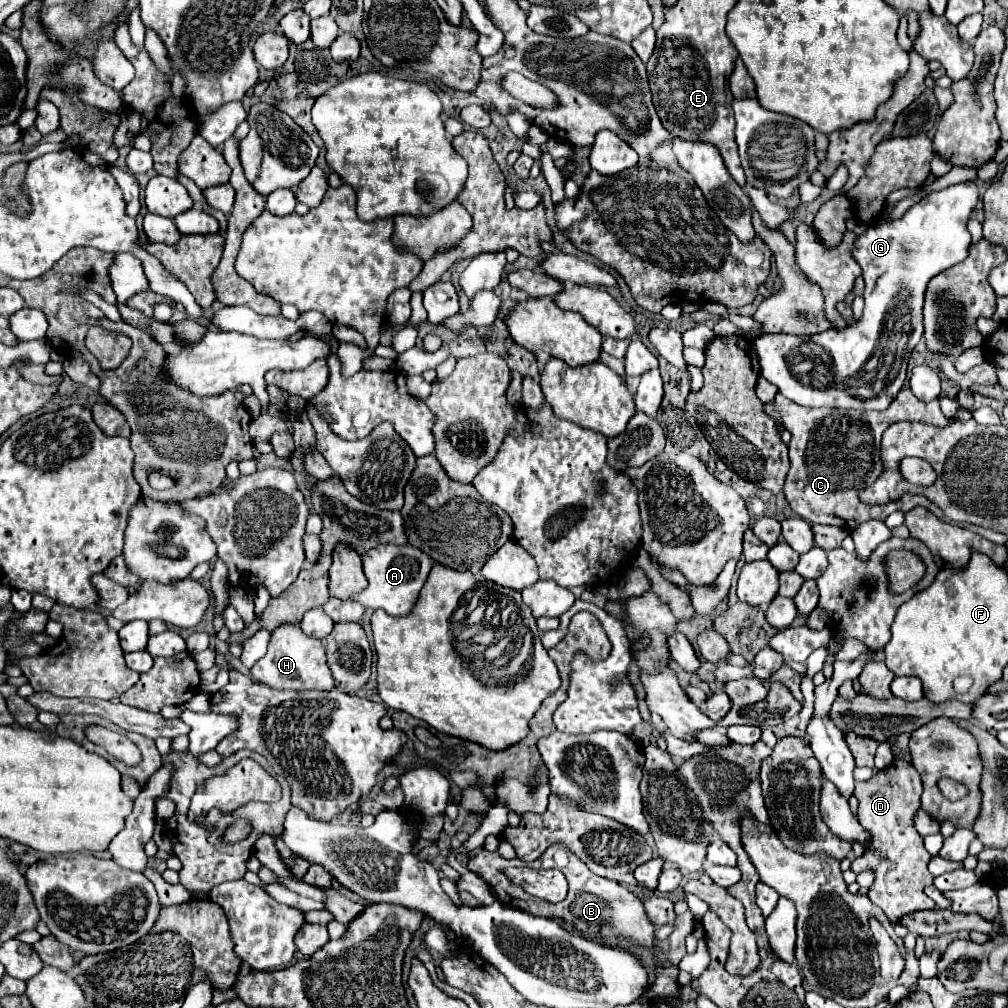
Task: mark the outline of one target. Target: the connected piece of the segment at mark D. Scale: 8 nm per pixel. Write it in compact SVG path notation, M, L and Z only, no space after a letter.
M896 758L890 766L876 770L866 782L856 782L854 796L858 798L858 822L870 834L870 846L862 856L854 858L850 870L860 874L864 870L874 872L874 884L868 890L870 902L884 910L890 922L898 922L900 916L932 910L934 902L924 894L926 886L932 886L934 876L928 872L930 854L924 848L922 836L914 828L914 816L920 810L922 780L908 760Z

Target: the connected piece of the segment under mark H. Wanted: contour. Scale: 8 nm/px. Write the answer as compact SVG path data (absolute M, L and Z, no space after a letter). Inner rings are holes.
M278 626L272 632L268 652L252 666L252 678L270 688L294 688L294 690L332 690L334 678L326 664L324 644L318 638L302 634L300 626Z

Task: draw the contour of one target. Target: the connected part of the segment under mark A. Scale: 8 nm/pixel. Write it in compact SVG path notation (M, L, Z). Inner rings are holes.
M376 546L366 552L364 556L364 574L368 578L368 588L354 596L356 602L360 602L366 608L382 608L390 616L404 616L414 608L414 602L418 600L418 594L430 574L432 560L420 552L414 546Z

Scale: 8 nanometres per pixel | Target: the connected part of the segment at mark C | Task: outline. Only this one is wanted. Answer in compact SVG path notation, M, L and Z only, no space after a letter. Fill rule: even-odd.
M904 388L904 390L900 390L898 392L898 396L894 398L894 402L886 408L886 410L882 410L882 412L866 412L866 410L836 410L836 408L808 408L808 406L798 406L796 402L790 402L788 398L782 398L782 394L776 394L776 398L774 398L774 402L768 402L768 404L764 404L764 412L770 416L770 418L774 418L778 424L782 424L786 430L790 430L790 434L792 434L792 440L790 440L790 444L788 444L788 448L790 448L790 462L792 462L792 466L790 466L790 472L788 472L788 478L786 478L786 486L784 486L784 496L786 496L786 500L788 500L788 504L790 504L790 508L800 516L800 518L804 518L806 522L810 522L810 524L832 524L832 526L842 526L842 528L852 528L852 526L858 526L858 524L862 524L862 522L866 522L866 520L870 520L870 518L878 518L878 520L886 520L886 516L888 514L892 514L894 510L902 510L902 512L908 512L908 510L912 510L912 508L916 508L916 506L924 506L924 508L928 508L930 512L934 512L940 520L946 520L946 522L950 522L948 518L946 518L946 514L938 508L938 506L934 506L934 502L930 502L930 500L926 500L924 496L914 496L914 494L906 494L906 496L902 496L900 500L896 500L896 502L890 502L890 504L884 504L884 506L866 506L866 504L862 504L860 500L858 500L858 492L862 490L862 488L866 488L866 486L870 486L880 474L882 474L882 470L884 468L878 468L878 462L880 462L880 438L882 438L882 434L884 434L884 430L892 424L892 422L900 422L900 420L910 420L910 422L924 422L924 424L930 424L930 426L938 426L938 428L944 428L946 424L948 424L948 420L944 418L944 414L942 414L942 410L940 410L940 404L938 404L938 400L934 400L934 402L920 402L914 394L912 394L912 390L910 388Z

